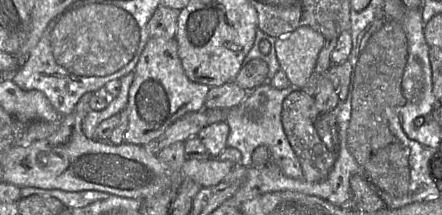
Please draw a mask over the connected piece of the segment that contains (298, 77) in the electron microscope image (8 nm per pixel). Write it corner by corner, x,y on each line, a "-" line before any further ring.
308,26
276,39
276,56
291,87
302,89
307,84
325,41
323,34

